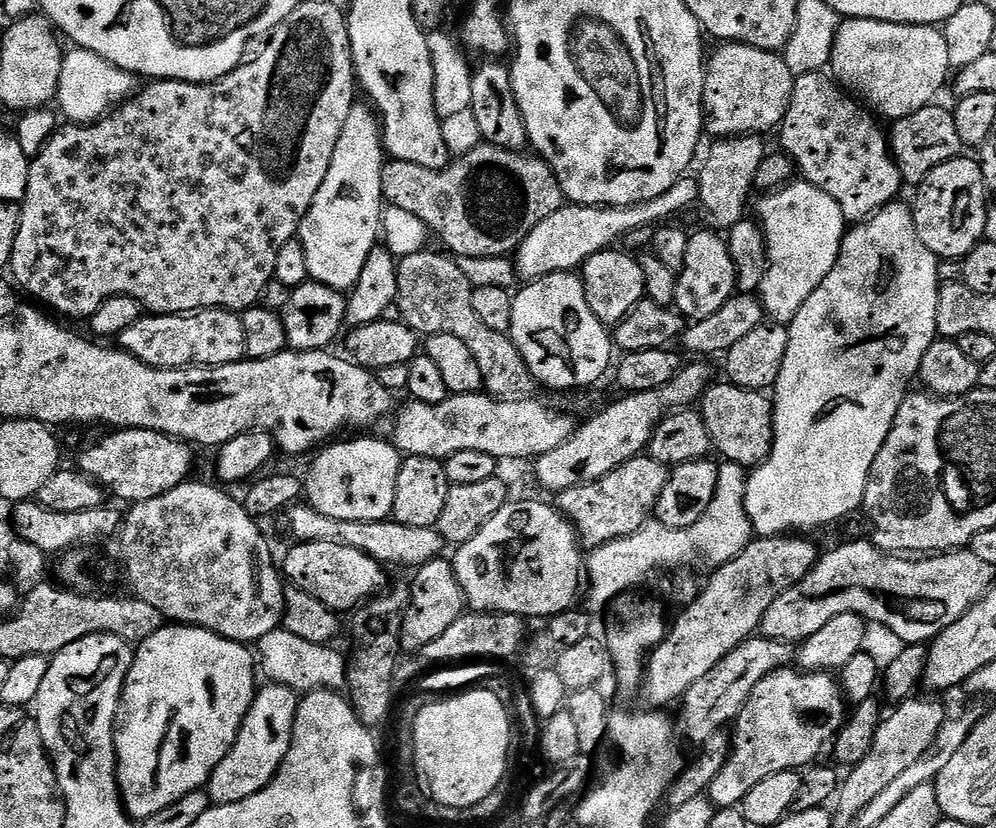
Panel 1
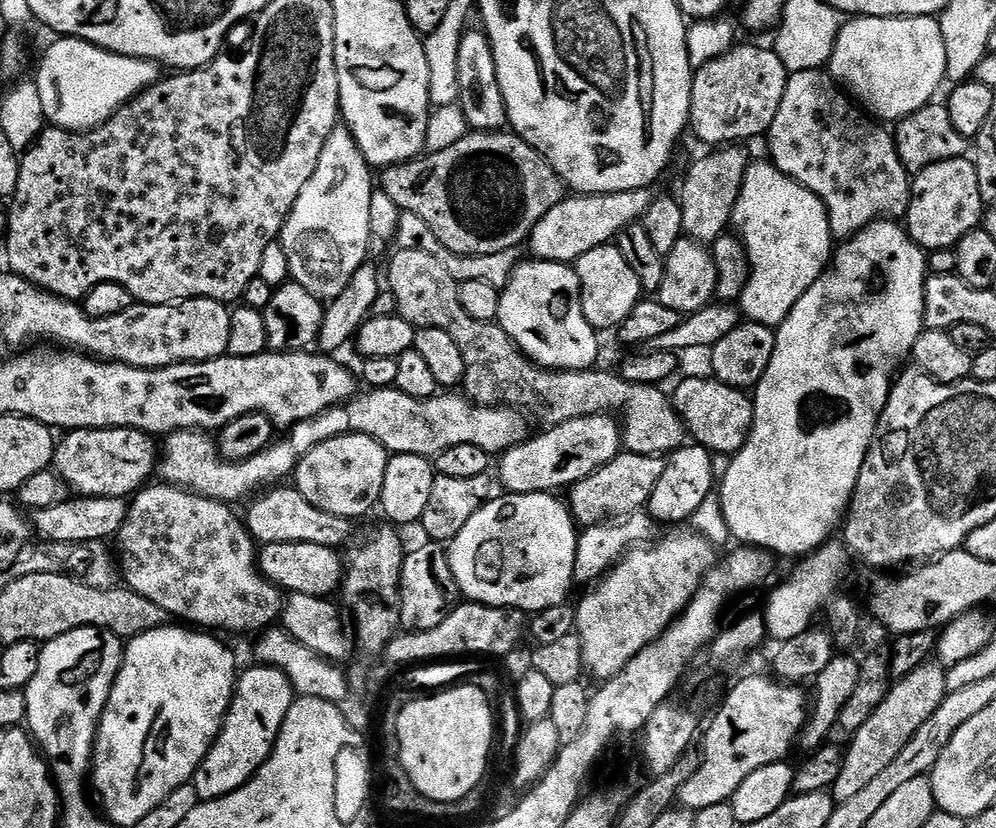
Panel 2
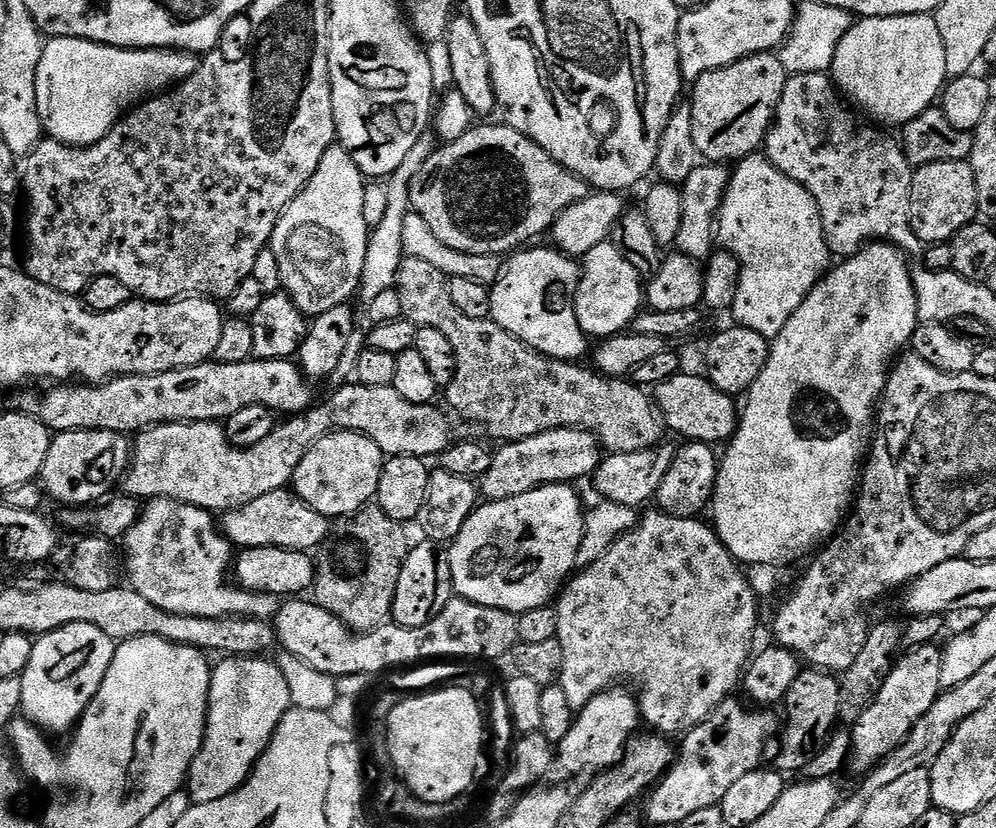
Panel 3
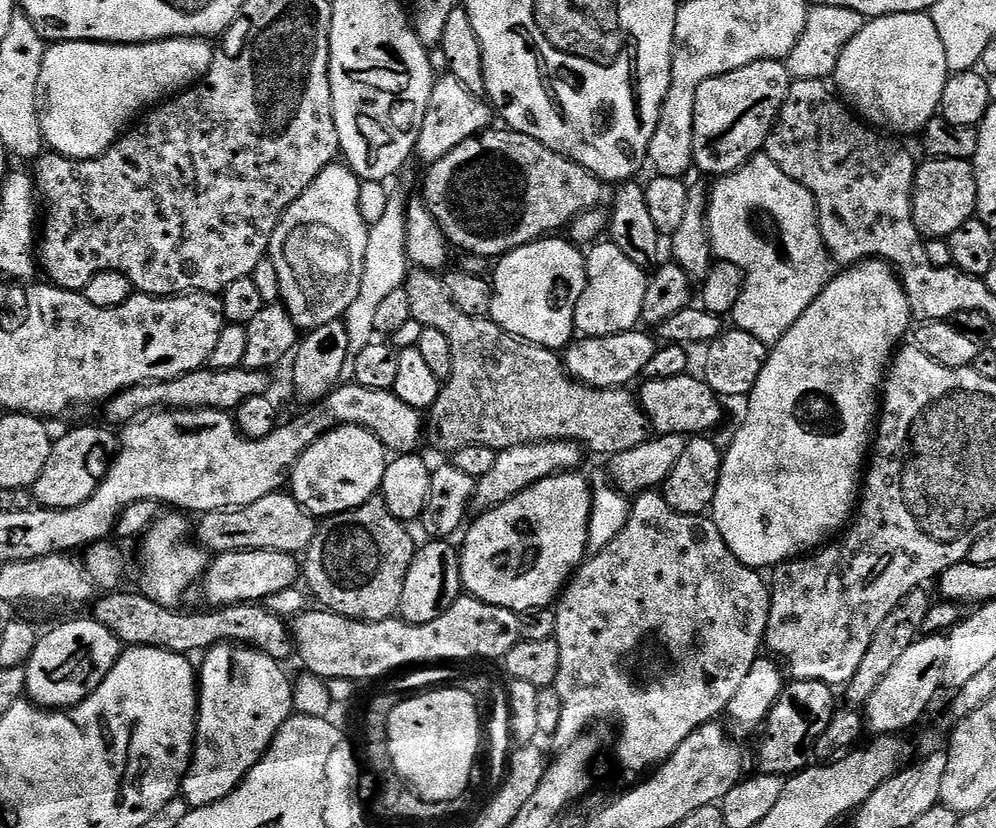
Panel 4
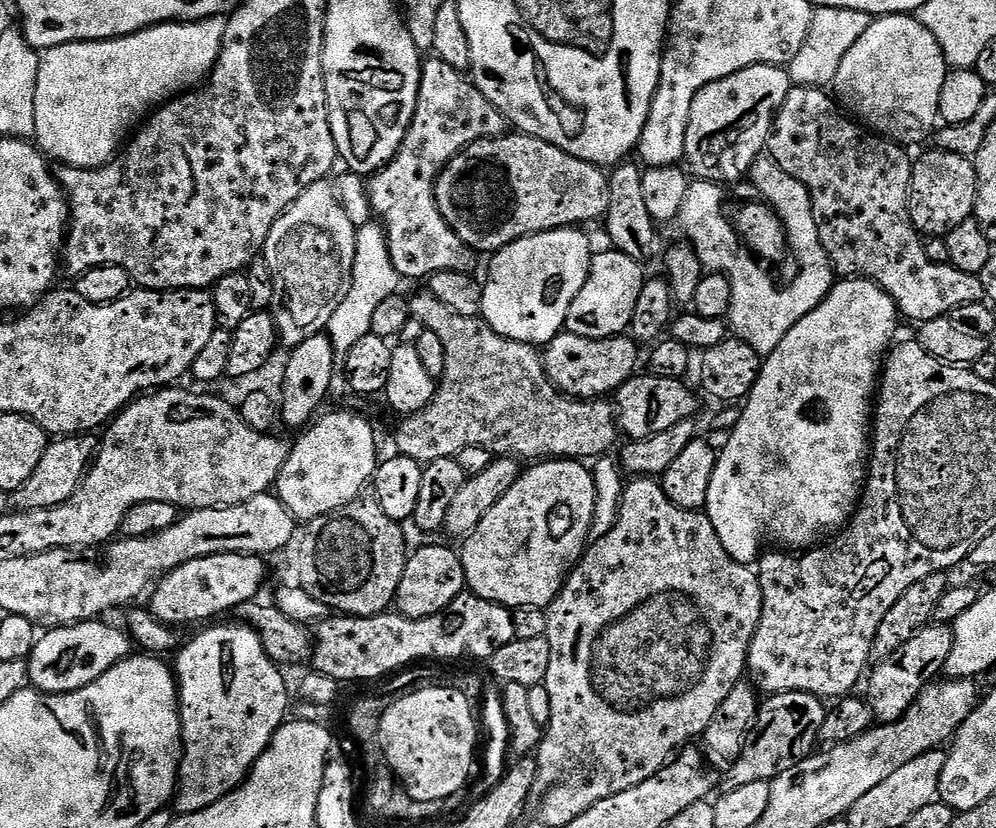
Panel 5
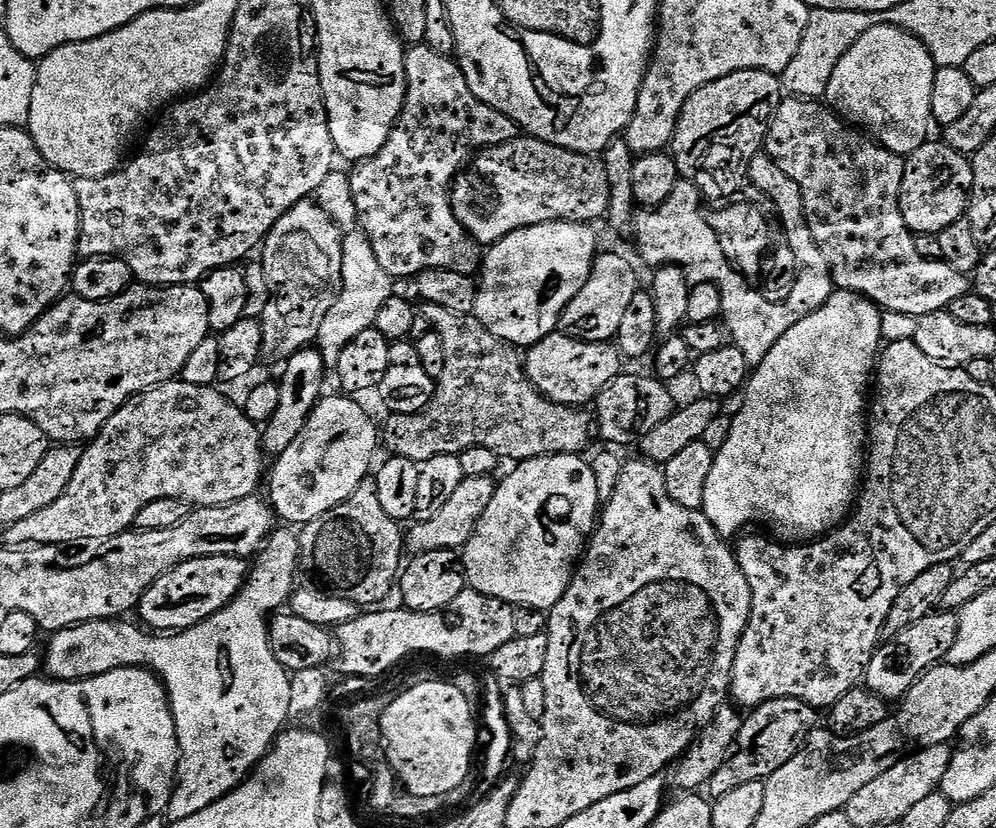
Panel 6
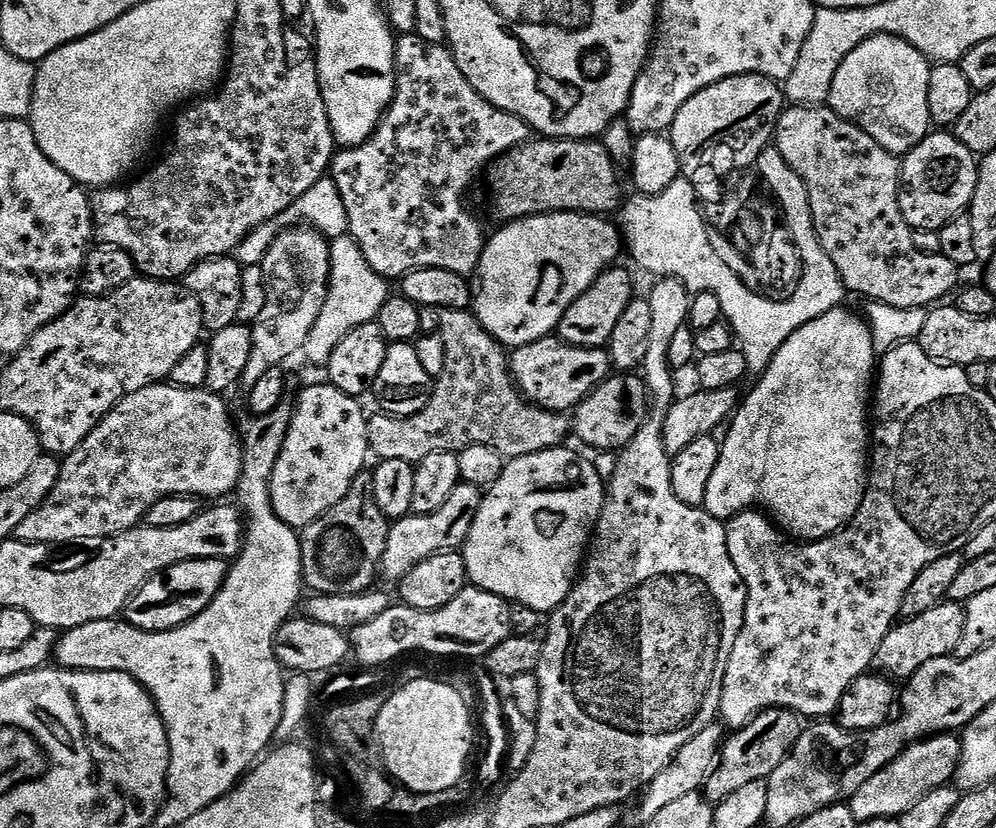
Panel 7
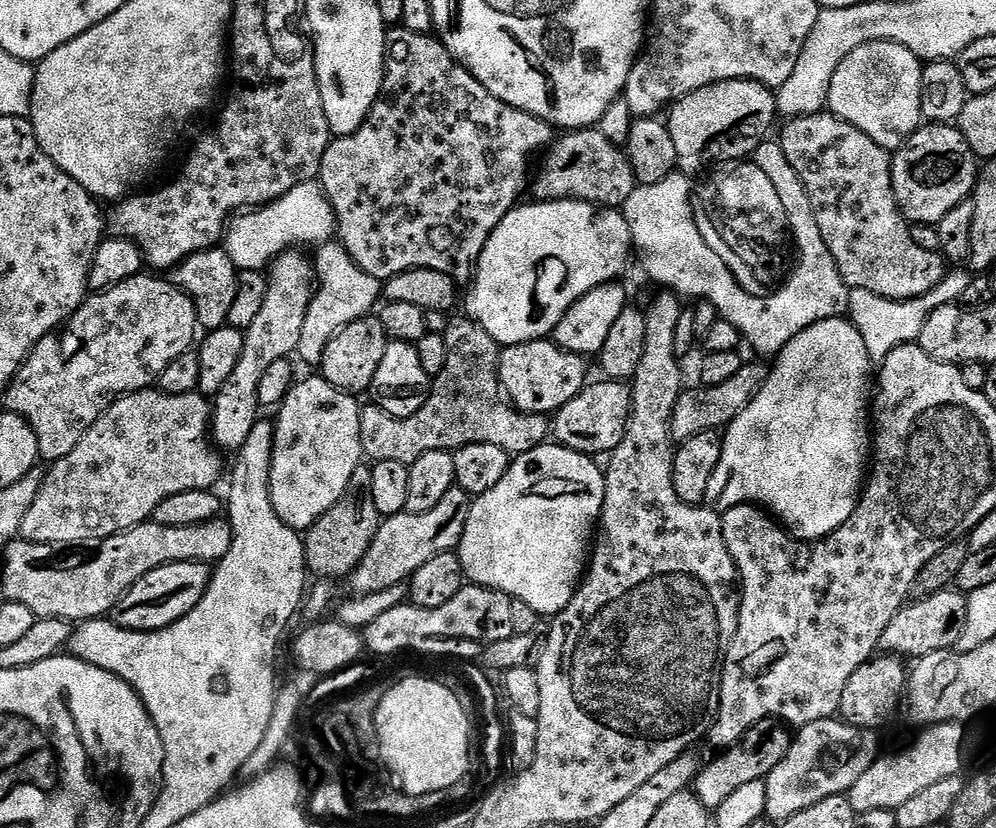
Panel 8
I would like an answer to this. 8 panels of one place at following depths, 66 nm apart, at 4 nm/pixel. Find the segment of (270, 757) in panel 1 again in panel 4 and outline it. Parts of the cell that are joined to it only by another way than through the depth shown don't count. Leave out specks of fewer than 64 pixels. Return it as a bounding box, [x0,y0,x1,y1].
[183,644,293,804]

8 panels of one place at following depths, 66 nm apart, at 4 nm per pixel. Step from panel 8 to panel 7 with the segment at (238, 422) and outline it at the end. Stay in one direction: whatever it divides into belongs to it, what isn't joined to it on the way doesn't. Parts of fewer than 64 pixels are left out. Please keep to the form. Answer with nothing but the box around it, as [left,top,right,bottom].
[242,226,331,389]

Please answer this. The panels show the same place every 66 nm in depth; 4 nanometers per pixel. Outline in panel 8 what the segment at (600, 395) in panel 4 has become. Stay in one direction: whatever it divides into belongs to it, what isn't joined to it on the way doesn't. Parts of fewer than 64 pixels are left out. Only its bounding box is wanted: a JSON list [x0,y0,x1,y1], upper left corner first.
[360,318,550,465]

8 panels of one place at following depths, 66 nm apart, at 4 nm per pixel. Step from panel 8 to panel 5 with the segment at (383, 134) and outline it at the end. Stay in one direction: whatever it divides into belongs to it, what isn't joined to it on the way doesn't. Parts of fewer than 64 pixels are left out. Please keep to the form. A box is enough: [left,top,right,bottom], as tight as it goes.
[366,59,510,282]

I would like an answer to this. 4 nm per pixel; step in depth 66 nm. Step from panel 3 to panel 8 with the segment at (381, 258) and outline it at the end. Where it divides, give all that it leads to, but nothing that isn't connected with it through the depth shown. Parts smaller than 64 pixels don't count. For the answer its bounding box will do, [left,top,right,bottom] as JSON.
[296,242,382,366]

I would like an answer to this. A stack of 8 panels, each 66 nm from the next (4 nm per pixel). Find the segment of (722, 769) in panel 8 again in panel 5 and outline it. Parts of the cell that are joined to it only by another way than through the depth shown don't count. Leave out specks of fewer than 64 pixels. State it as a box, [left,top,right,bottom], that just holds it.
[725,692,828,789]

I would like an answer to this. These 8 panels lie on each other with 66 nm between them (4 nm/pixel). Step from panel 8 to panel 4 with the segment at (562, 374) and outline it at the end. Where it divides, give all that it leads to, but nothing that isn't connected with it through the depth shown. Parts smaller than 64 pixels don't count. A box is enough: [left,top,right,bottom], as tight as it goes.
[562,331,654,388]

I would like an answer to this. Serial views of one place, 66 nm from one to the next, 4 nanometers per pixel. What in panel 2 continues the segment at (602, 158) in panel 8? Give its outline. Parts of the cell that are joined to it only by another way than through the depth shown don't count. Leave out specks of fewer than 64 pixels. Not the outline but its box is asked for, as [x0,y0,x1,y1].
[382,130,566,256]

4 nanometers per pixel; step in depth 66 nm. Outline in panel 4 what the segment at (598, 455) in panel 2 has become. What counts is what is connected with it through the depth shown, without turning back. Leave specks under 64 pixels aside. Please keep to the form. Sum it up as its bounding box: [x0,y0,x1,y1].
[470,440,586,510]

